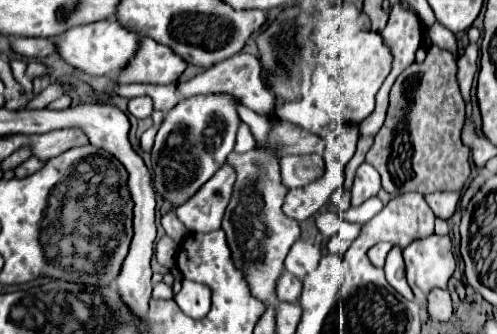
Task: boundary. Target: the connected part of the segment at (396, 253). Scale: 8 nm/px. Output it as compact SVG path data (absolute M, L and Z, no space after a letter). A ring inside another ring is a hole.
M394 246L388 252L386 264L384 264L384 272L386 272L386 280L392 284L392 288L396 292L400 292L408 300L414 298L414 294L412 294L406 279L405 263L402 260L402 248L400 246Z

